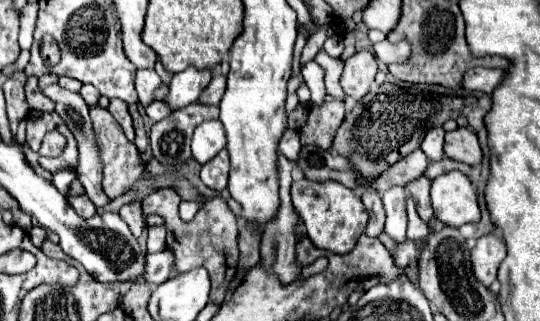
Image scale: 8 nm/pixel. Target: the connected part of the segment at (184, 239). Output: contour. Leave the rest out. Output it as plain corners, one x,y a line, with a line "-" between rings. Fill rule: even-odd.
158,188
144,198
142,210
144,210
144,214
164,216
164,222
168,228
166,250
170,250
176,256
176,260
178,258
204,258
202,266
208,270
210,282
212,282
210,302
222,304
224,296
228,292
228,286
234,280
236,264
238,264
238,224
236,224
236,216
228,208
228,204
224,202
222,196
214,196
214,198
206,200
204,208
200,208
196,212
192,222
182,222
178,218
178,200
180,200
180,196
176,194
174,188

